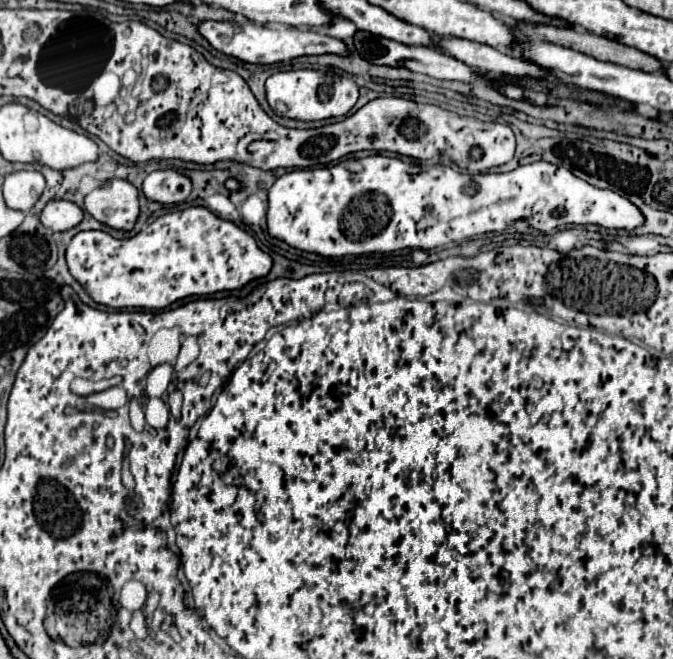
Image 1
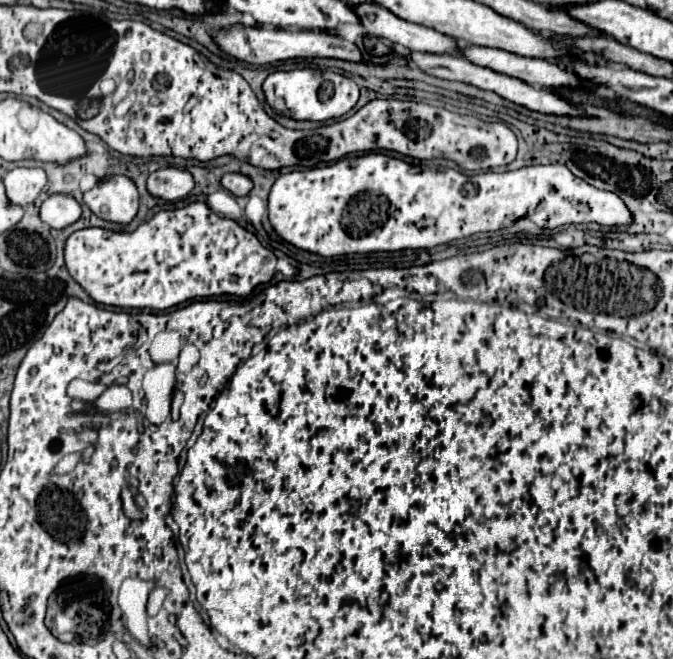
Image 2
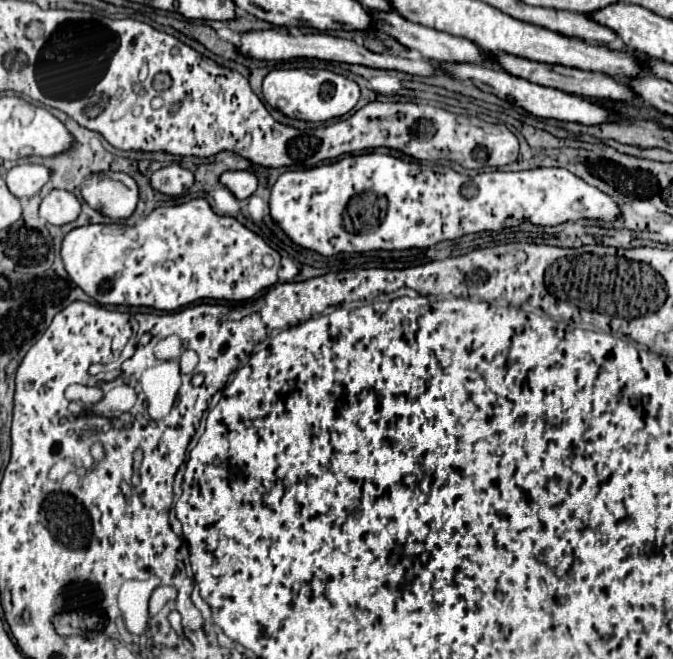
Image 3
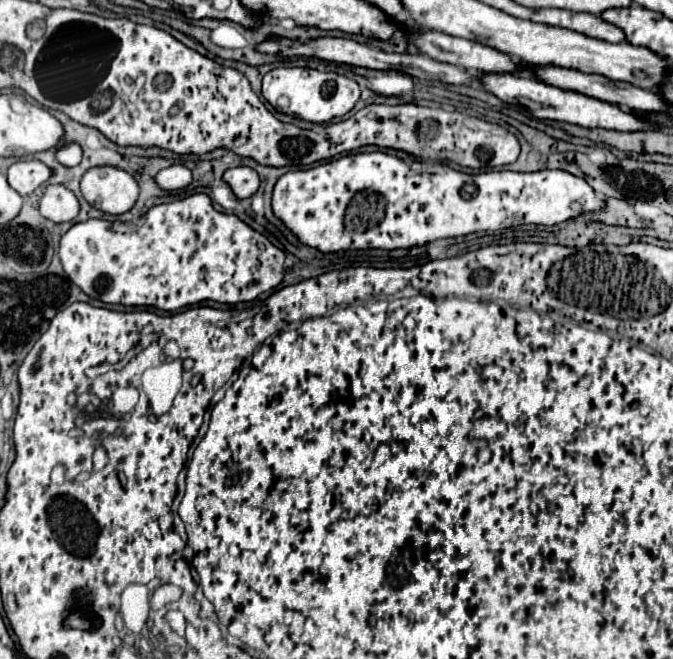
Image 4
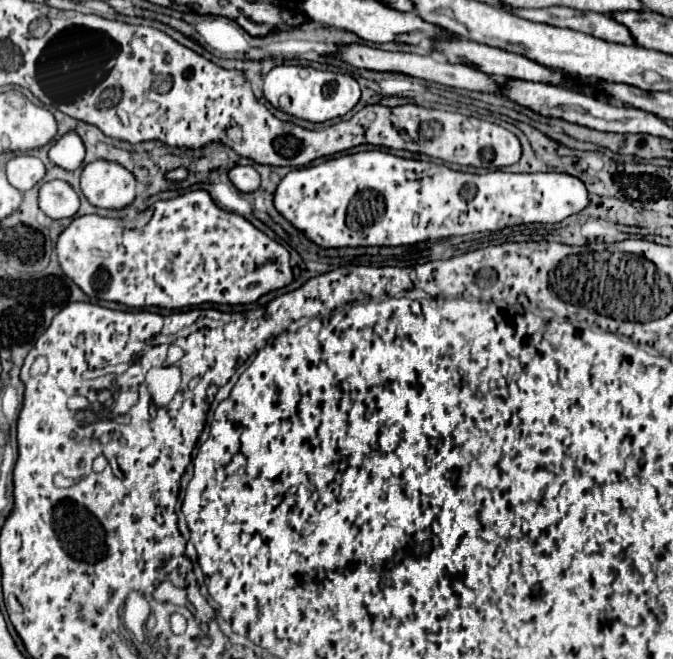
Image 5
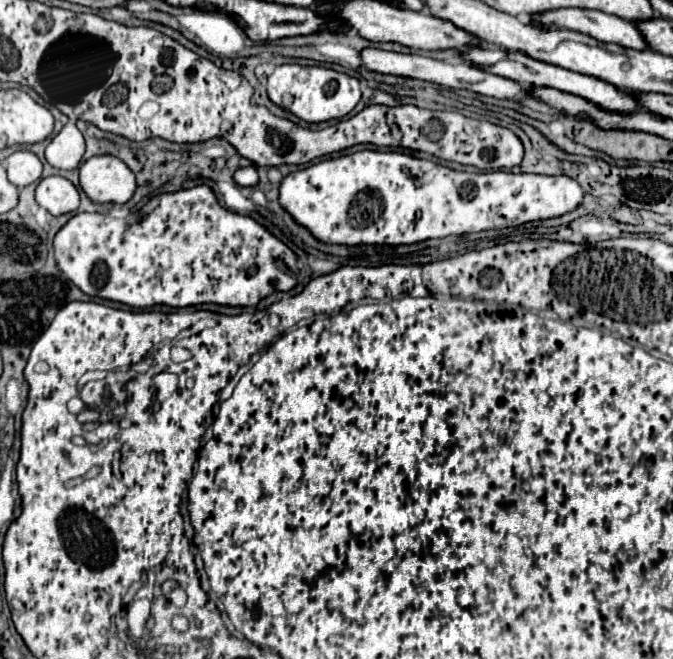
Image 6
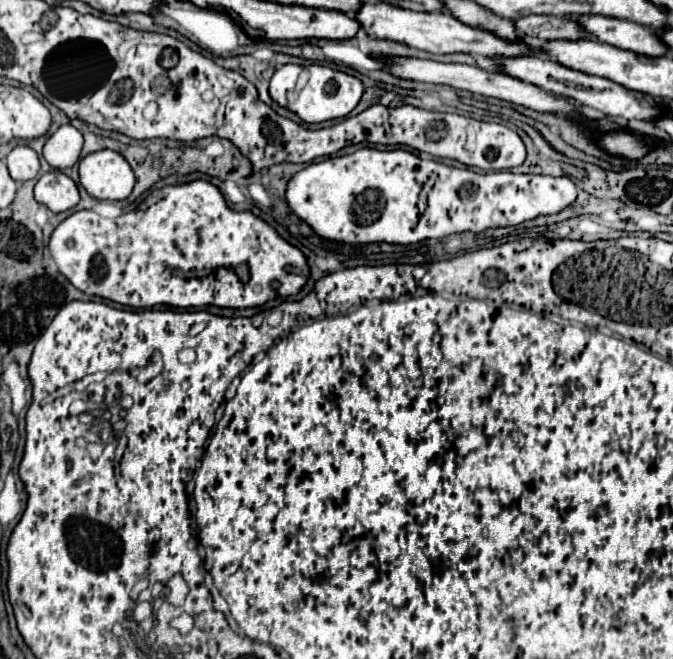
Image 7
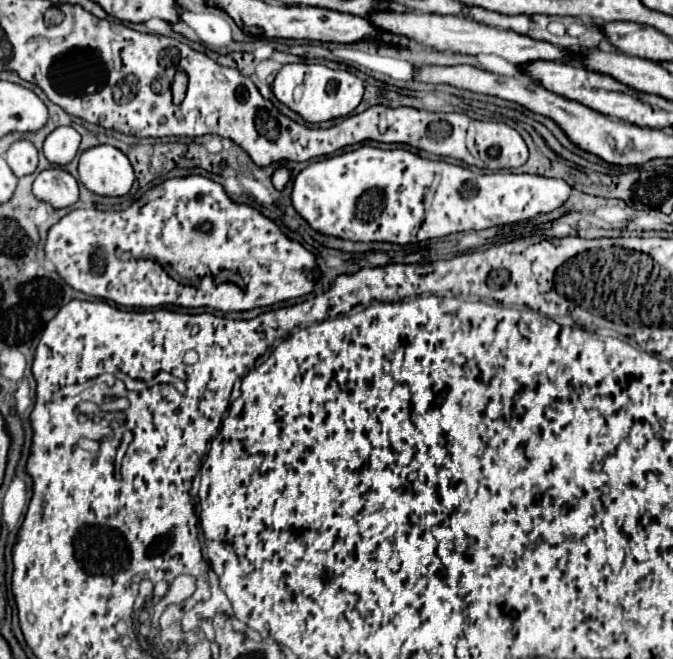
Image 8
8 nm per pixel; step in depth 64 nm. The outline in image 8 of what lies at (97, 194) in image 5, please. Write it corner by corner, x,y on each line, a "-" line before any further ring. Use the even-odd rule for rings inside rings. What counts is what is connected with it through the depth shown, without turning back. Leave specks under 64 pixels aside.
108,144
84,150
80,154
78,174
88,190
102,196
124,196
134,182
134,170
128,156

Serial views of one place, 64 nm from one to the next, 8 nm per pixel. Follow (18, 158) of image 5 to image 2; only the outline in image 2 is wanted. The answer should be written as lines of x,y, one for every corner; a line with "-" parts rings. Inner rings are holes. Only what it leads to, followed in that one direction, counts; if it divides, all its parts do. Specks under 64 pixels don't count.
14,168
4,176
4,186
12,204
26,206
46,186
46,172
42,168

